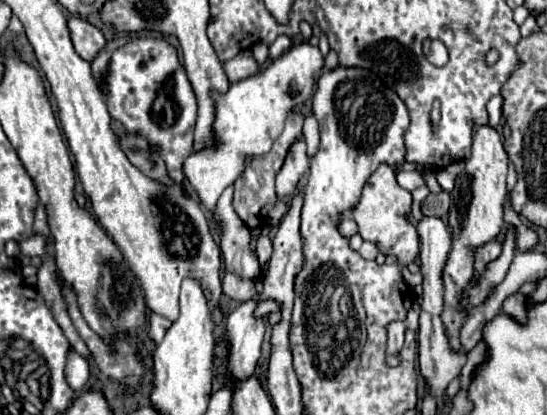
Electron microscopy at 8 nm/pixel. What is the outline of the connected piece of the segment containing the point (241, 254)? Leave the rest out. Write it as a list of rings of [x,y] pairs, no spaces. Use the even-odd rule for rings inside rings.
[[[229,187],[219,197],[217,211],[215,211],[215,217],[223,227],[223,231],[221,231],[221,253],[223,253],[227,271],[231,271],[239,277],[253,279],[259,273],[257,255],[253,251],[249,251],[249,239],[251,239],[249,229],[235,215],[235,211],[231,207],[231,199],[233,199],[233,187]]]

